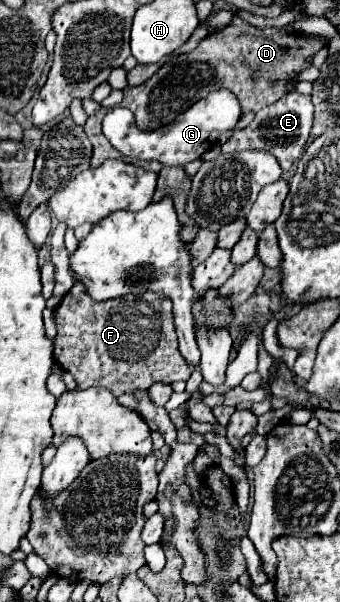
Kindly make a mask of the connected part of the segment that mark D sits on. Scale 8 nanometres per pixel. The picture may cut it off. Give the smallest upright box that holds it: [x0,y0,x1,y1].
[120,16,324,130]

